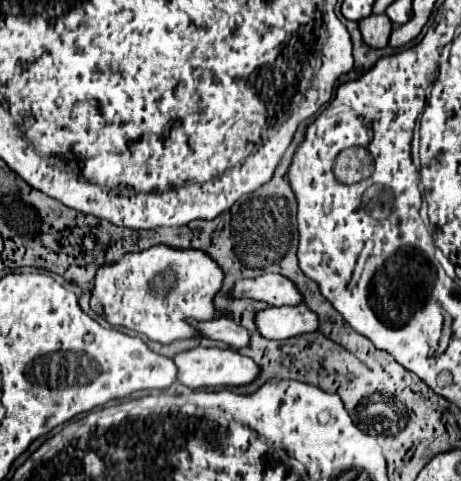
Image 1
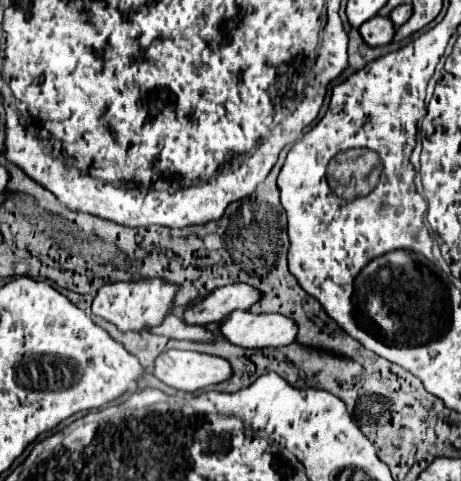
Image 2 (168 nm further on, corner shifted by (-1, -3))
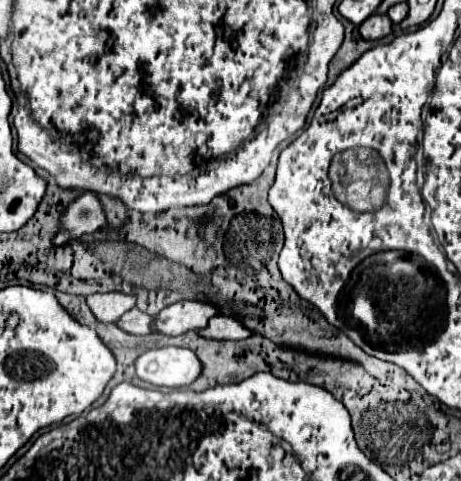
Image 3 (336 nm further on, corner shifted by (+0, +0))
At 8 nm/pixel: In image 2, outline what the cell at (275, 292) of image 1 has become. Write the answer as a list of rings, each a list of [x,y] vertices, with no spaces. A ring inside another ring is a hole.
[[[231,284],[217,288],[209,296],[205,296],[195,306],[185,308],[183,322],[189,326],[207,326],[211,322],[221,322],[233,310],[249,310],[251,304],[259,300],[259,294],[253,286],[247,284]]]

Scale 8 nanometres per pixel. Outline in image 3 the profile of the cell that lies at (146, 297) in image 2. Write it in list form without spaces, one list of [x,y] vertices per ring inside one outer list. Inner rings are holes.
[[[122,291],[94,293],[86,299],[86,303],[98,321],[118,323],[118,317],[122,317],[122,313],[136,307],[136,295],[128,295]]]

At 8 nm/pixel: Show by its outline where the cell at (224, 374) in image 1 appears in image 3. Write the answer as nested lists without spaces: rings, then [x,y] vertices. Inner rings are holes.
[[[160,347],[136,359],[136,375],[158,387],[188,387],[202,375],[202,361],[190,349]]]

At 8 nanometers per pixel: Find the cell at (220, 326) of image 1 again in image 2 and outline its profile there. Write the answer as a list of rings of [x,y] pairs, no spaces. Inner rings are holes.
[[[167,314],[159,326],[151,328],[151,332],[177,340],[211,340],[211,334],[205,328],[189,328],[177,314]]]

